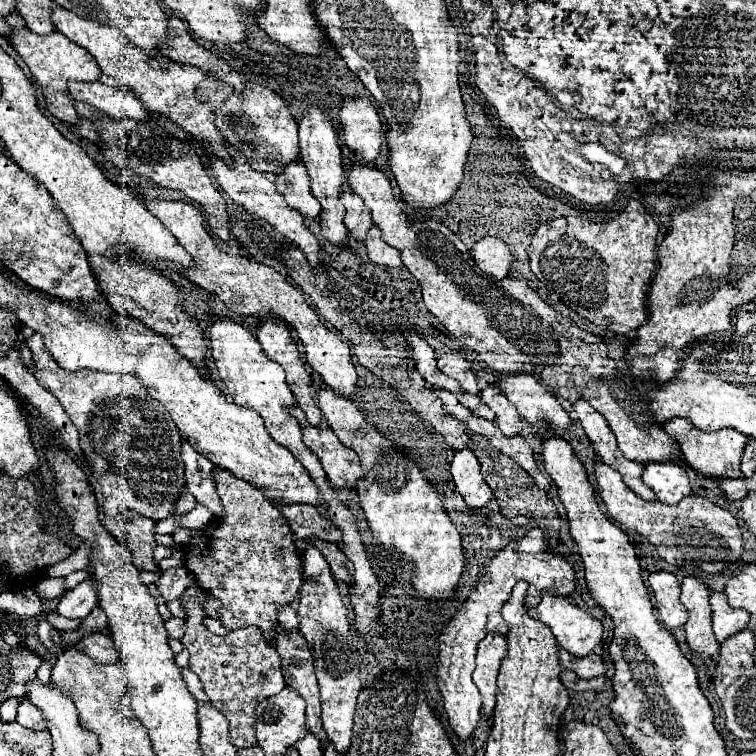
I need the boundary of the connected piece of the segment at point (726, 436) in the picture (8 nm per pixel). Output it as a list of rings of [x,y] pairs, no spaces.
[[[673,418],[665,422],[663,430],[679,444],[683,460],[699,476],[703,478],[743,478],[739,470],[739,462],[741,462],[741,454],[747,444],[747,438],[741,432],[735,432],[733,428],[721,428],[717,432],[703,432],[695,428],[689,420],[683,420],[683,418]]]

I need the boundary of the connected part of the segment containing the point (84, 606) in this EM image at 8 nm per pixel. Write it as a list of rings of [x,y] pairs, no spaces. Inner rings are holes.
[[[91,580],[65,592],[57,604],[57,614],[65,618],[85,618],[97,606],[97,590]]]

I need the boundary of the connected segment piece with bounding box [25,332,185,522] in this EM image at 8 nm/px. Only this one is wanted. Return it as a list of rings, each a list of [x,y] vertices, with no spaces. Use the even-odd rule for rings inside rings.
[[[37,332],[25,340],[25,346],[33,354],[35,378],[61,402],[79,430],[81,450],[103,490],[105,514],[113,516],[131,508],[155,522],[167,518],[185,486],[181,436],[167,408],[153,396],[147,396],[147,388],[135,376],[99,372],[93,372],[97,376],[89,376],[89,370],[67,372],[59,368]]]

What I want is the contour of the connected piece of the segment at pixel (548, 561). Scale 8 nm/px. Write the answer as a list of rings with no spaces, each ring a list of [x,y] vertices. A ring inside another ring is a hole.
[[[533,528],[527,532],[525,538],[513,540],[501,550],[483,570],[479,576],[477,590],[463,602],[459,612],[451,618],[451,622],[443,628],[443,634],[439,636],[439,670],[437,670],[437,684],[443,694],[445,712],[449,716],[449,724],[453,732],[459,736],[459,740],[473,738],[473,732],[479,722],[479,710],[481,710],[481,694],[471,680],[471,674],[475,670],[475,652],[477,644],[489,634],[497,632],[501,636],[507,634],[507,626],[501,618],[501,608],[509,600],[513,586],[519,580],[525,580],[529,584],[525,592],[525,606],[533,607],[541,601],[543,590],[547,590],[553,596],[569,596],[575,590],[575,576],[571,564],[561,556],[551,556],[547,552],[548,545],[542,530]]]

